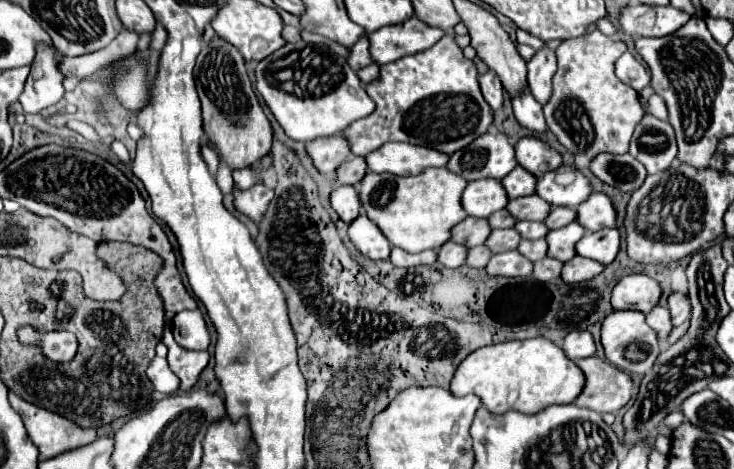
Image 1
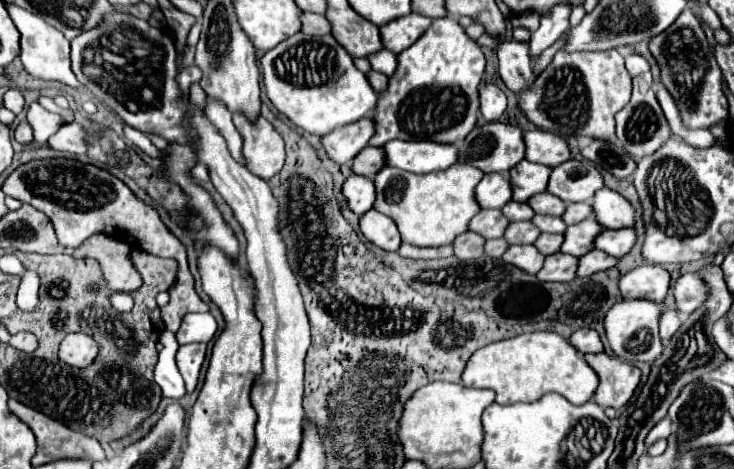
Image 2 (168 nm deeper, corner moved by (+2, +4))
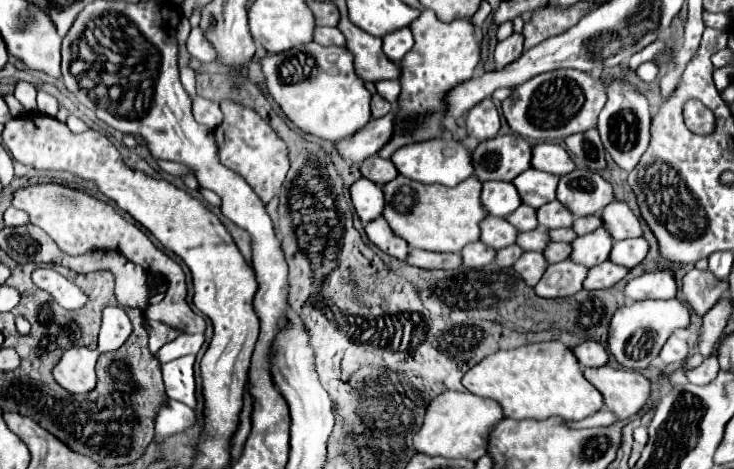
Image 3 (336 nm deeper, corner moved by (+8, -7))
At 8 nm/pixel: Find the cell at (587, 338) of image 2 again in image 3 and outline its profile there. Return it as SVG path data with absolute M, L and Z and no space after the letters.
M585 341L573 349L581 367L603 367L609 361L607 349L597 341Z

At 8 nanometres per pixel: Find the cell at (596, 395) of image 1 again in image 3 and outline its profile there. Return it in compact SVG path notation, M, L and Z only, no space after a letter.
M605 365L597 369L585 369L583 373L585 379L601 391L607 409L611 409L619 419L637 415L649 401L651 381L637 371Z

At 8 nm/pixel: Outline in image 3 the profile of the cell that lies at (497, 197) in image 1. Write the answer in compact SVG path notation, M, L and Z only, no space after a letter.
M485 181L481 199L487 213L495 217L507 217L521 205L515 185L507 181Z

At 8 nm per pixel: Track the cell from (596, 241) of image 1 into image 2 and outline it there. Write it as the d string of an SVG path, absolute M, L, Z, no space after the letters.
M619 228L619 230L601 230L593 242L597 250L603 250L615 258L625 256L631 246L635 244L635 230L633 228Z

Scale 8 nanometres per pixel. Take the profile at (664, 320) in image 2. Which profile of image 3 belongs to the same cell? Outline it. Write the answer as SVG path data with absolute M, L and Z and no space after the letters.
M673 335L673 337L663 345L659 357L661 357L661 361L663 361L665 365L669 365L669 363L685 361L687 355L689 355L689 345L687 345L687 341L683 341L683 339L679 339L677 335Z

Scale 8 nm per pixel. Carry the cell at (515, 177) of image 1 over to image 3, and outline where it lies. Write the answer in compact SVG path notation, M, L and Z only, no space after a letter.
M527 169L515 179L515 187L521 195L521 201L533 209L553 201L557 197L557 183L559 175L543 173L539 169Z

